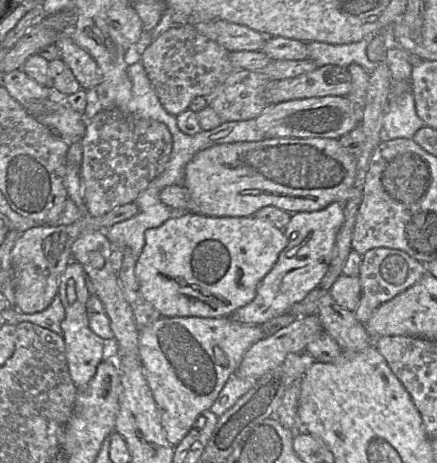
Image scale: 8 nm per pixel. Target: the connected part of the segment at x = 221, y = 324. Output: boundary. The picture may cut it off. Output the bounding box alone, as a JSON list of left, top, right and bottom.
[139,316,268,446]

